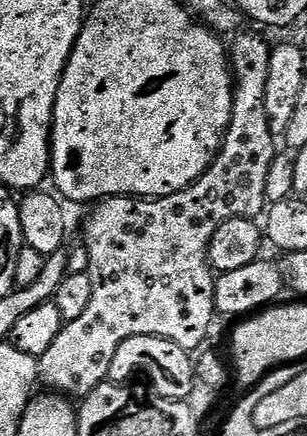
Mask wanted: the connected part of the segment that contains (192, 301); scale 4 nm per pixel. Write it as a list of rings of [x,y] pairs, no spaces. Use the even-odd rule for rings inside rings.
[[[240,34],[227,46],[235,87],[229,130],[221,140],[221,151],[214,156],[207,172],[203,172],[197,182],[171,196],[144,200],[118,196],[98,201],[90,209],[94,210],[85,222],[83,244],[89,257],[91,300],[87,309],[79,315],[79,320],[66,322],[59,336],[55,336],[55,344],[51,344],[39,360],[40,381],[46,382],[50,391],[84,400],[98,384],[108,379],[111,360],[115,360],[119,344],[123,344],[123,340],[131,340],[131,336],[166,338],[190,352],[202,349],[200,346],[204,344],[217,314],[213,287],[215,271],[209,264],[209,245],[219,226],[227,220],[257,220],[264,215],[267,209],[267,175],[271,173],[271,160],[275,160],[279,153],[279,142],[271,132],[271,124],[267,124],[267,107],[263,104],[271,46],[257,34]]]

